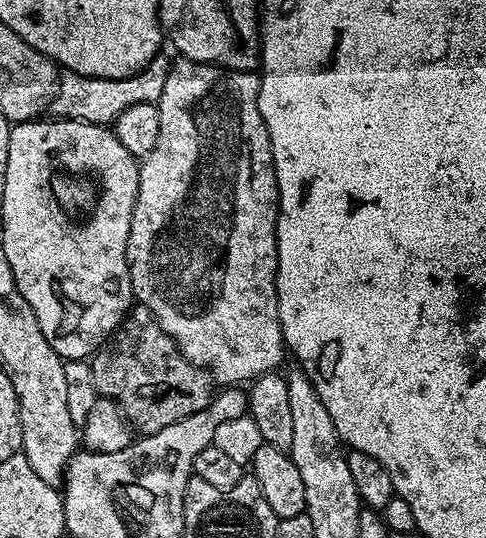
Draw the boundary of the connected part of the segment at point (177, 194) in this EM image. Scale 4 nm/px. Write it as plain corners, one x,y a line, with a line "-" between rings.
179,58
171,62
168,81
164,81
164,93
158,98
160,113
160,137
156,145
138,164
138,192
132,225
128,233
126,260
130,266
130,280
134,298
147,311
154,314
154,320
172,337
180,353
193,367
203,367
209,371
218,385
242,385
258,376
279,370
282,358
287,358
286,337
282,333
282,323
278,320
278,290
276,289
276,269
278,268
278,246
276,245
276,225
278,224
278,186
274,176
272,161
272,141
260,117
258,108
259,76
252,71
230,71
215,63
197,63
191,59

